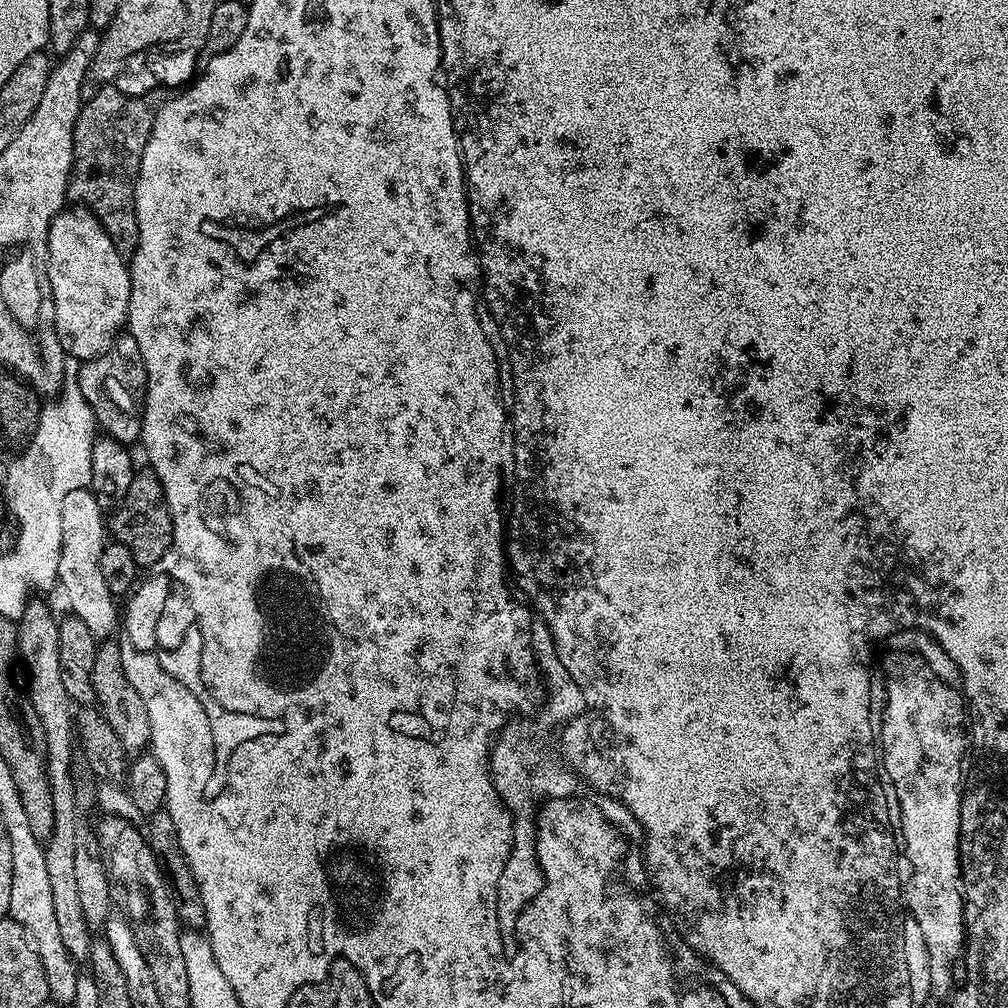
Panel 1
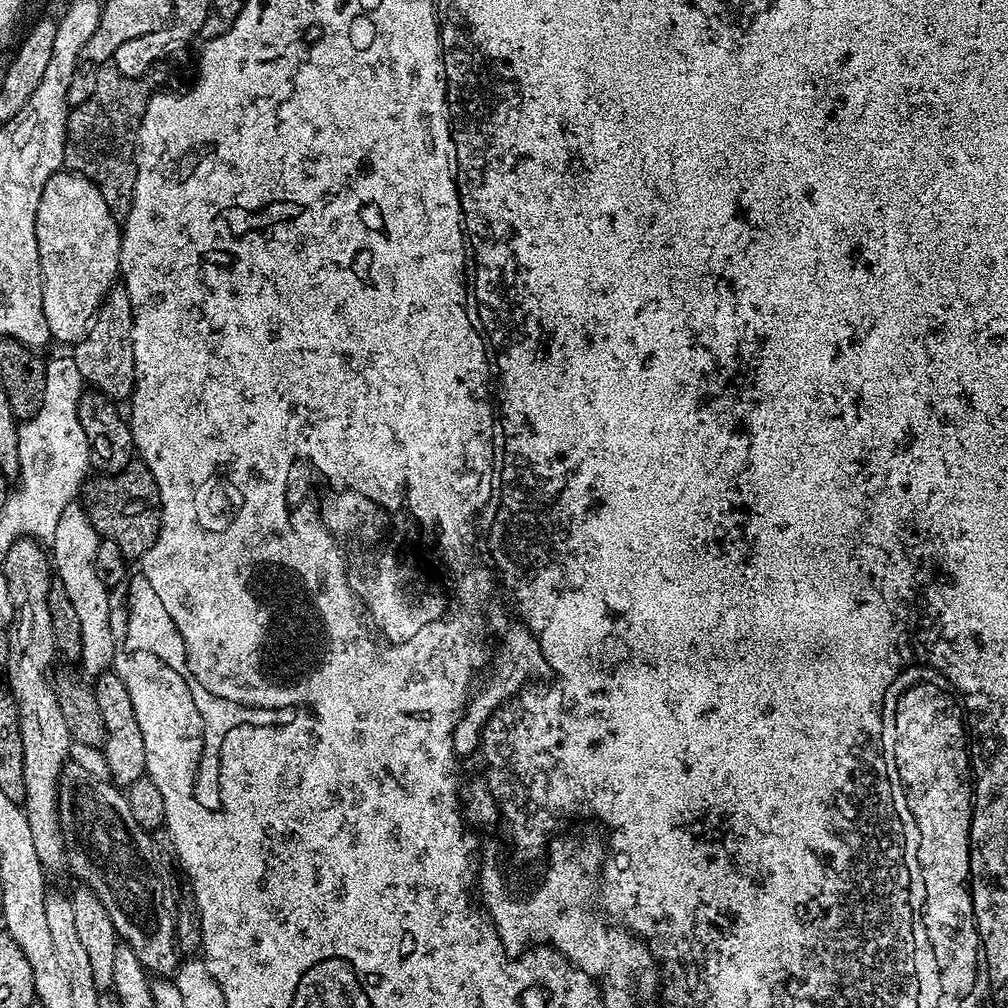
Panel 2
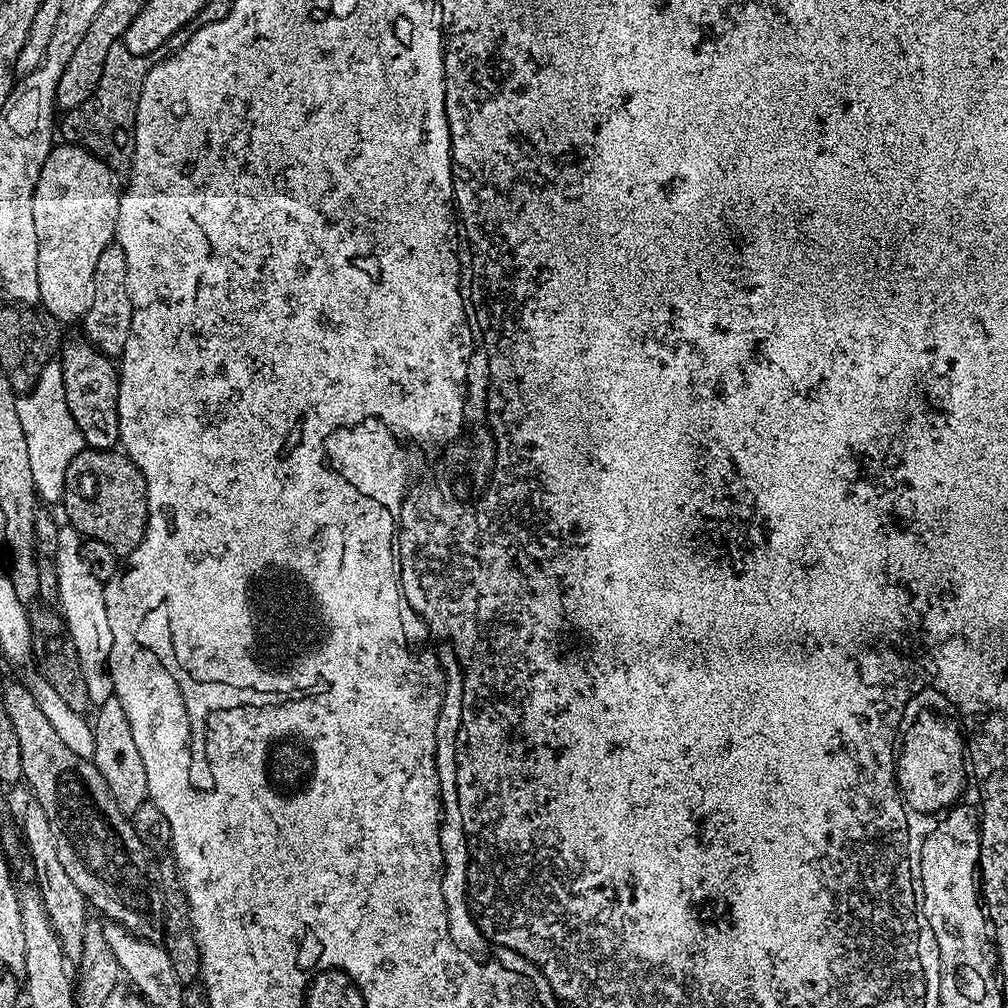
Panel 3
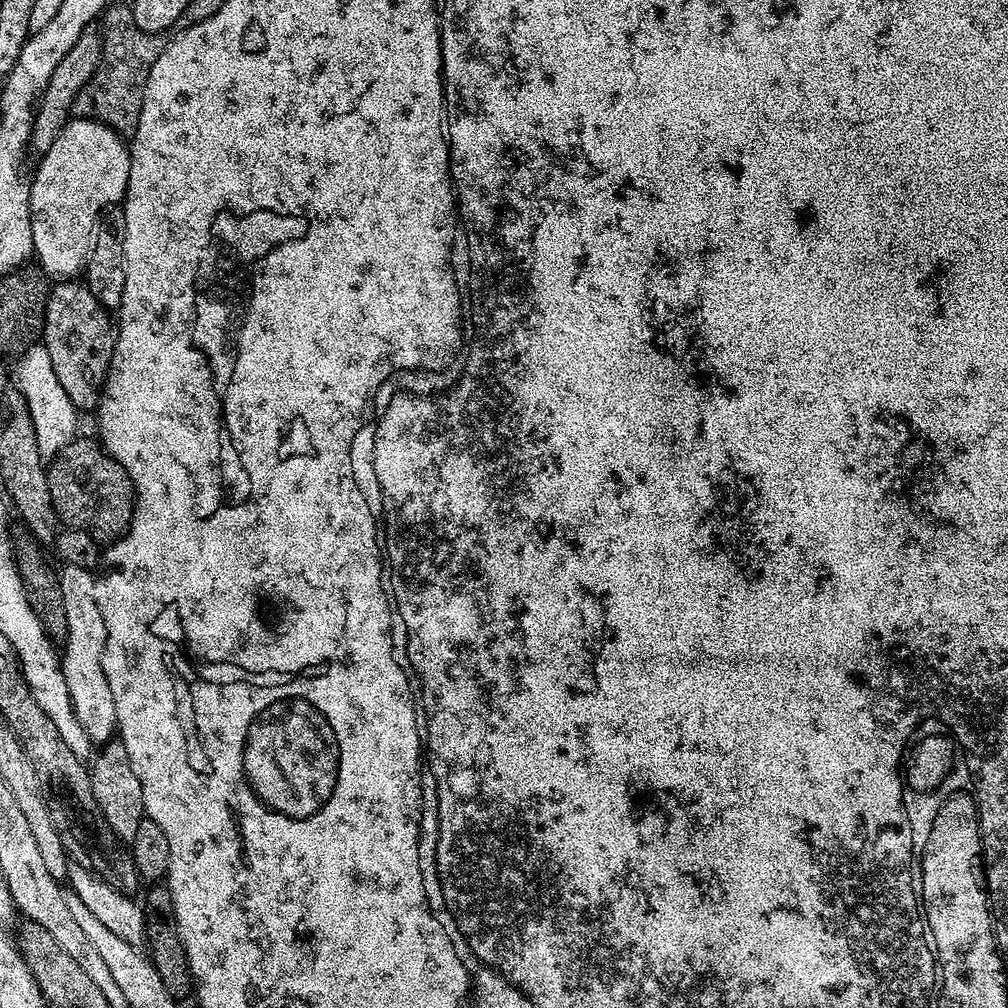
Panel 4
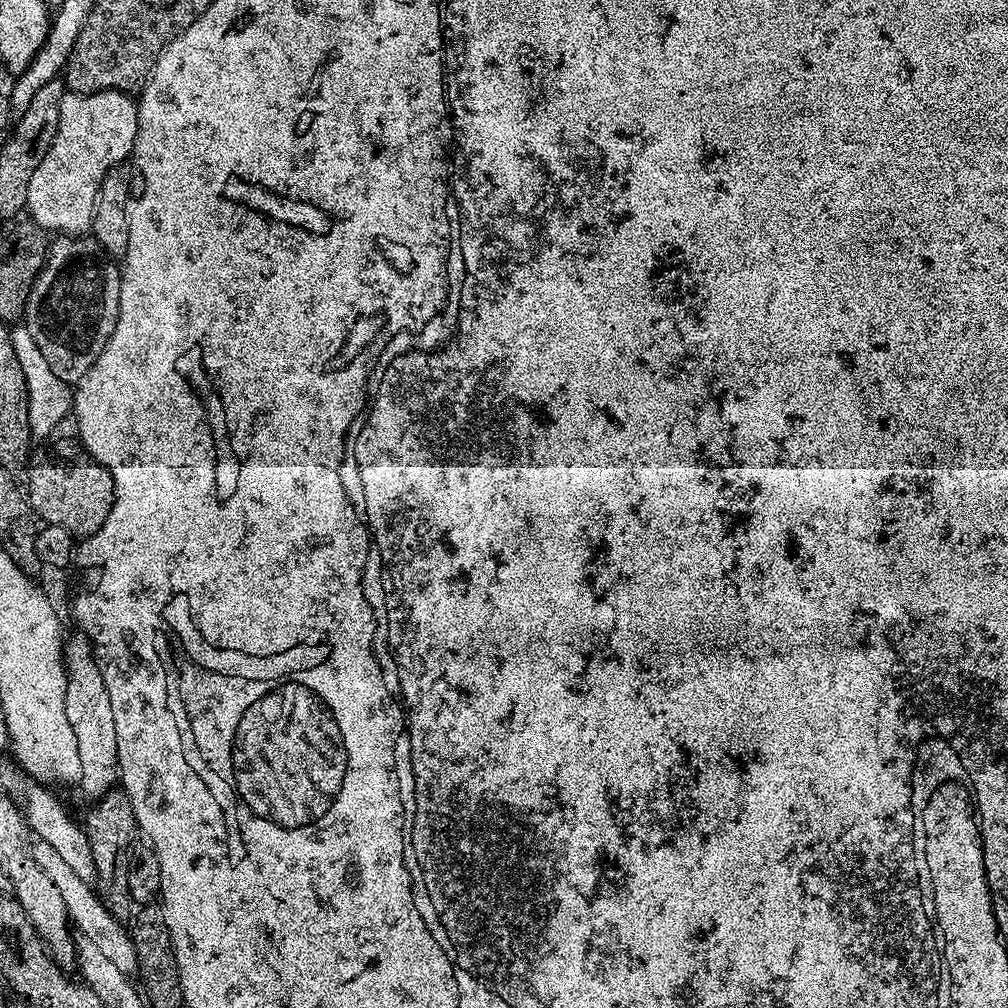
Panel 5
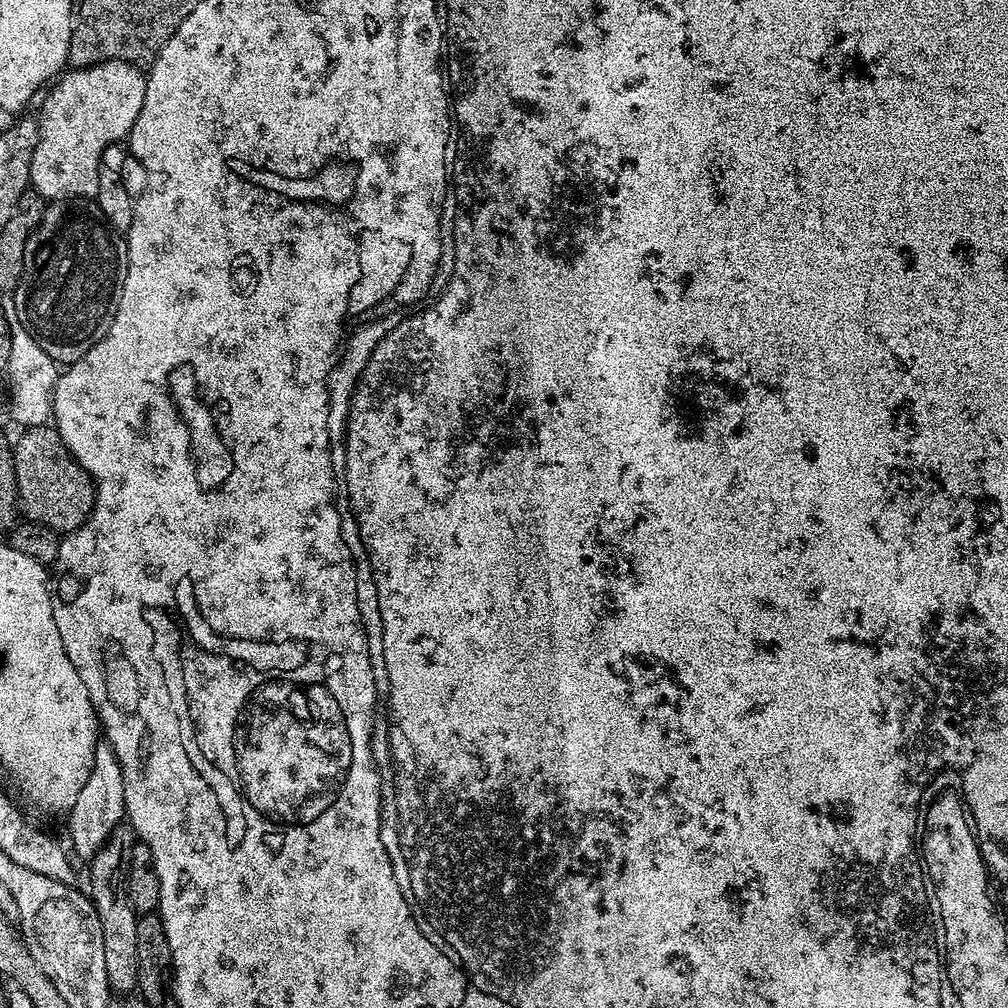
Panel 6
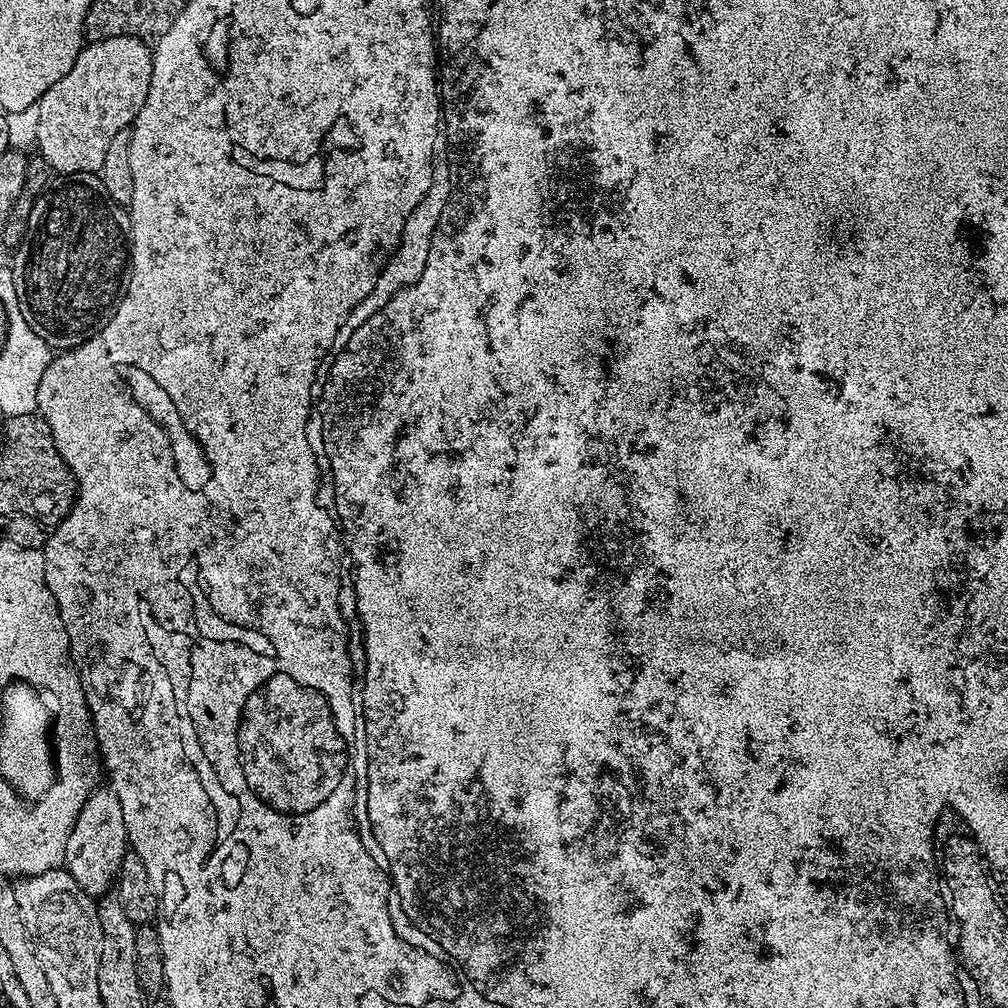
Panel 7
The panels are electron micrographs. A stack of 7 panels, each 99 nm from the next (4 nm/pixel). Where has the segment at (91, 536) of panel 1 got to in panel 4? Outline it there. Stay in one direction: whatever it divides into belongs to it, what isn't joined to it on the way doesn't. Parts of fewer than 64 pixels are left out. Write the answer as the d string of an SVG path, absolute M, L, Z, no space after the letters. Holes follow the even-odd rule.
M64 564L59 569L58 579L62 586L62 602L66 606L68 627L68 637L62 642L62 667L66 678L66 690L82 730L86 730L93 745L103 746L117 735L118 729L114 694L110 694L110 682L106 682L106 670L102 670L108 635L106 622L102 622L102 610L98 610L98 598L94 598L96 576L82 566Z

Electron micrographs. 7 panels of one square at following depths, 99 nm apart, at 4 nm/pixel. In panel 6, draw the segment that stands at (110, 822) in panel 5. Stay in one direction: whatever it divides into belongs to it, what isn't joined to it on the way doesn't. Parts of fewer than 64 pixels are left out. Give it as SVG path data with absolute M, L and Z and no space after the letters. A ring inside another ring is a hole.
M121 822L106 838L106 842L90 857L92 864L88 868L88 888L86 895L92 901L102 926L102 946L106 950L106 974L108 987L116 994L132 994L138 985L138 915L135 906L130 902L128 893L128 863L132 845L138 837L131 824Z

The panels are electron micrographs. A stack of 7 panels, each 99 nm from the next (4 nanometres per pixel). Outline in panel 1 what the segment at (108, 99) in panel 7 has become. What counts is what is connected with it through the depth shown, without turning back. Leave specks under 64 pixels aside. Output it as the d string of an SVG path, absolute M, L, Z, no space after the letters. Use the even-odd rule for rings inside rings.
M83 206L65 207L52 219L48 235L48 277L50 290L54 298L54 322L58 342L62 342L62 350L76 362L94 360L104 355L112 347L117 336L121 335L128 318L130 306L130 274L125 257L110 242L110 234L102 230L98 218Z

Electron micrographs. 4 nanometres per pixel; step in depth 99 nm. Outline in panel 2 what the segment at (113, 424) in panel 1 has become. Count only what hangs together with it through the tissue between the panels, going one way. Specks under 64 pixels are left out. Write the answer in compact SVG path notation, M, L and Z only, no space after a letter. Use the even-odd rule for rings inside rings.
M123 286L113 287L96 312L96 317L89 324L88 332L70 352L74 362L78 362L78 370L82 374L85 385L91 386L95 391L106 394L117 402L127 401L132 395L136 377L132 345L133 330L134 314L128 292Z

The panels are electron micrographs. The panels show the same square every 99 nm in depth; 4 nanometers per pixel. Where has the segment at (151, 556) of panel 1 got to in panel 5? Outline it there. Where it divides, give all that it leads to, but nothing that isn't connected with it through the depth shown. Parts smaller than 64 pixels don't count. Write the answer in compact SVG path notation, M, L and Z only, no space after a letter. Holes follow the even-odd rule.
M75 439L55 440L31 453L26 465L28 502L45 525L62 526L76 538L92 536L114 506L114 478L106 466L84 451L83 444Z

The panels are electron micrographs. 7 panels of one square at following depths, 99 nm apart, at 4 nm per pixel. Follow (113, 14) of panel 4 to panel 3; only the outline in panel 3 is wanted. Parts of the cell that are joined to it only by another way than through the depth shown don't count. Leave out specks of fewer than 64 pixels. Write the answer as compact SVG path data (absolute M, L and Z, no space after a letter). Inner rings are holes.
M124 43L110 46L110 54L106 54L106 66L102 66L102 82L98 82L98 90L94 90L94 94L90 94L82 106L63 113L58 124L59 135L67 143L76 144L99 156L113 172L127 173L132 166L136 141L138 98L142 94L149 67L149 57L130 54Z

